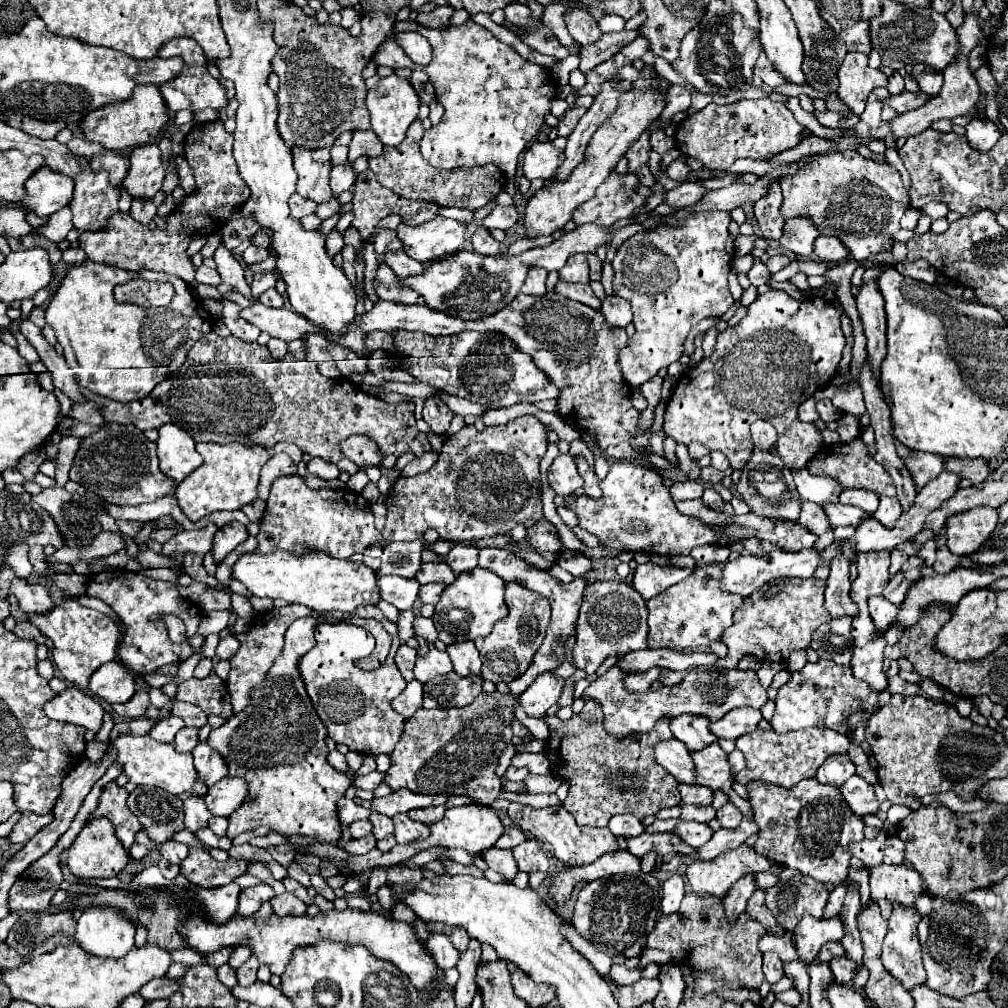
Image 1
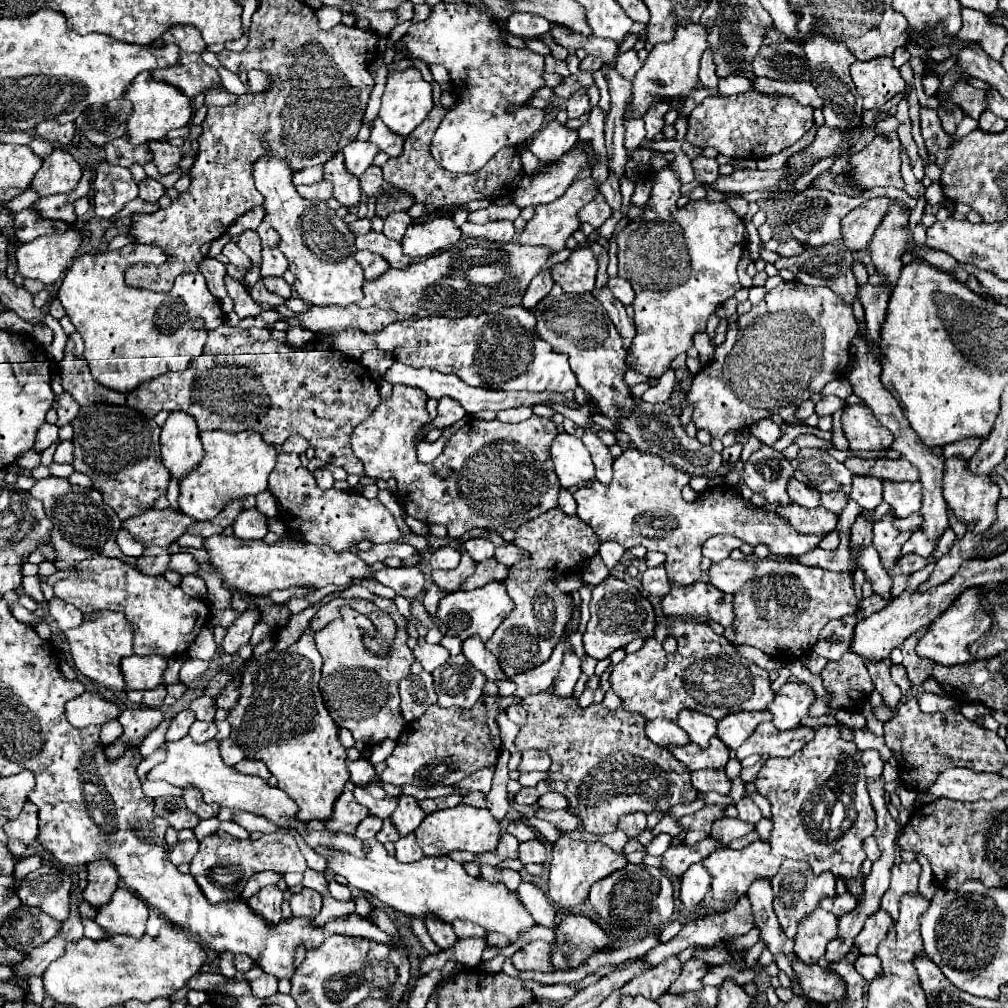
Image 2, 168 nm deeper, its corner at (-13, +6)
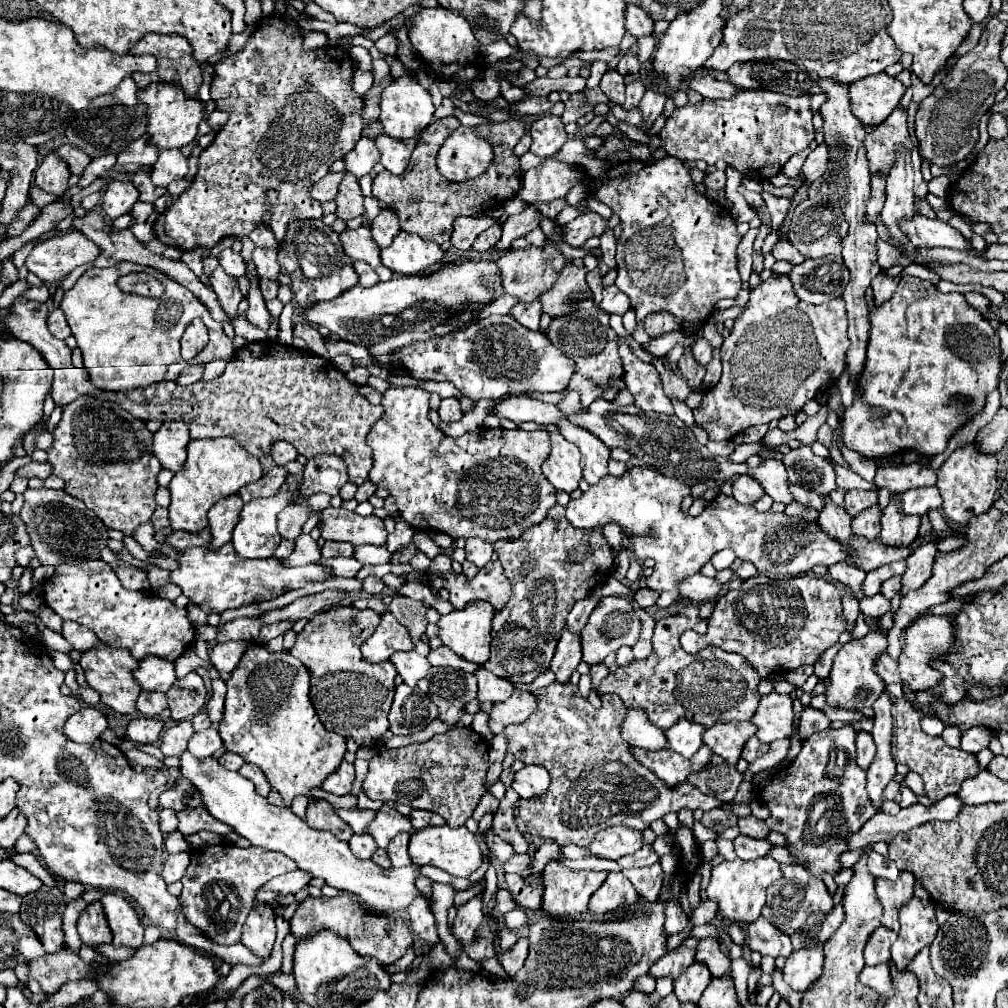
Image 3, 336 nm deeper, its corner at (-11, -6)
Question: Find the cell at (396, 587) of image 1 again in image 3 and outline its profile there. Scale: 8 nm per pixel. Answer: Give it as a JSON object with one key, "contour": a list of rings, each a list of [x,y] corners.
{"contour":[[[367,576],[367,578],[363,580],[363,590],[365,590],[367,594],[371,594],[371,596],[379,596],[379,594],[385,592],[385,584],[383,584],[383,580],[377,578],[377,576]]]}

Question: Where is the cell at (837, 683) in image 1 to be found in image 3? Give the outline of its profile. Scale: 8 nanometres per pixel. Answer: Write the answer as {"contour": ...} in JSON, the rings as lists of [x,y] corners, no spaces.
{"contour":[[[769,692],[761,698],[761,704],[751,720],[757,726],[757,738],[771,744],[779,738],[789,738],[793,730],[793,700],[789,694]]]}

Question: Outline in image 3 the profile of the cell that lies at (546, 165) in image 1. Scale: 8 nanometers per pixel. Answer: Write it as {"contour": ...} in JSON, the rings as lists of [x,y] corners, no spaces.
{"contour":[[[547,114],[547,116],[541,116],[537,118],[531,128],[529,128],[529,134],[533,138],[533,144],[531,144],[531,152],[535,156],[541,156],[541,158],[549,158],[549,156],[555,156],[559,152],[559,148],[565,144],[567,140],[567,132],[563,128],[563,122],[559,116],[553,116],[553,114]]]}

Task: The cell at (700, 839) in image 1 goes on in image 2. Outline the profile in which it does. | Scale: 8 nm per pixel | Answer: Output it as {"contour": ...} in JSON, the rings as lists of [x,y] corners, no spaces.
{"contour":[[[719,818],[713,822],[713,830],[711,830],[711,836],[729,844],[731,840],[735,838],[741,838],[745,834],[749,834],[755,826],[753,824],[747,824],[747,822],[741,822],[741,820],[733,820],[733,818]]]}

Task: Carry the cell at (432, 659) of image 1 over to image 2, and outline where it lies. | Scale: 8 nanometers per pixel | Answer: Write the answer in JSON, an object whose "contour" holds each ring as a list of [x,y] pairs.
{"contour":[[[423,642],[419,644],[415,650],[413,650],[413,656],[423,664],[423,668],[427,672],[433,672],[435,668],[439,668],[441,664],[447,664],[447,660],[451,658],[449,650],[443,648],[441,644],[429,644],[429,642]]]}

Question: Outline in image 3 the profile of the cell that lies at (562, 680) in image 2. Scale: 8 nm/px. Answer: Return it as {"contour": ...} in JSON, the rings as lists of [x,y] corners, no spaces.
{"contour":[[[563,628],[557,652],[551,660],[551,670],[555,674],[555,680],[561,684],[569,682],[569,676],[573,674],[579,662],[581,662],[581,638],[573,634],[569,628]]]}

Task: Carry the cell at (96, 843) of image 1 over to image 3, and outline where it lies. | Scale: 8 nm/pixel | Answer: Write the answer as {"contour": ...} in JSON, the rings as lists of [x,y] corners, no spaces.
{"contour":[[[99,902],[89,904],[85,912],[81,912],[77,922],[77,932],[81,942],[93,950],[97,950],[97,946],[101,944],[111,944],[111,932]]]}

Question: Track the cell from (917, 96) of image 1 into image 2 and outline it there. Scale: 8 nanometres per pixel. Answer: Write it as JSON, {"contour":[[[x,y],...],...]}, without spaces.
{"contour":[[[965,82],[955,84],[951,100],[955,100],[961,106],[961,110],[975,120],[985,112],[985,92],[973,88],[971,84]]]}

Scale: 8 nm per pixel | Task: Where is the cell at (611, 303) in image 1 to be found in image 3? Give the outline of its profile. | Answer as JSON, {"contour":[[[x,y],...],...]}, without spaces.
{"contour":[[[607,286],[607,288],[603,288],[603,300],[599,302],[599,308],[609,312],[609,314],[621,314],[623,316],[631,308],[631,304],[629,304],[627,294],[623,294],[615,286]]]}

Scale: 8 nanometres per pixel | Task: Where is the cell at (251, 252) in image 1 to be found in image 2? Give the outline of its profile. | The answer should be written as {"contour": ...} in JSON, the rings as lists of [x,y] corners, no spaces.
{"contour":[[[261,222],[261,226],[257,228],[257,234],[261,238],[261,246],[263,248],[277,248],[279,244],[279,234],[267,224],[267,222]]]}

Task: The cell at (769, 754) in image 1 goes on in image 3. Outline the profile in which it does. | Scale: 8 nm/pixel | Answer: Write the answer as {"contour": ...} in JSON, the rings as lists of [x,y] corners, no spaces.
{"contour":[[[751,736],[751,738],[745,742],[745,748],[743,748],[741,756],[743,756],[747,762],[753,762],[755,758],[765,756],[765,754],[767,754],[767,750],[769,750],[769,746],[767,746],[767,744],[763,744],[763,742],[759,742],[755,736]]]}

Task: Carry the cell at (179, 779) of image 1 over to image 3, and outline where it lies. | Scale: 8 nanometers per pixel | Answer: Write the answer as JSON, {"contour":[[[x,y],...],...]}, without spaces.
{"contour":[[[189,752],[183,754],[181,774],[201,792],[203,802],[213,818],[229,824],[237,834],[247,838],[253,846],[265,850],[277,850],[295,860],[299,870],[311,872],[313,876],[323,878],[329,886],[355,894],[363,904],[375,910],[405,910],[411,900],[421,894],[415,888],[415,878],[419,876],[419,866],[411,864],[407,868],[391,868],[383,870],[373,860],[355,858],[349,850],[349,844],[333,836],[331,832],[313,830],[293,814],[291,808],[277,808],[267,802],[267,798],[259,796],[249,780],[245,780],[239,772],[231,772],[223,768],[213,756],[195,758]]]}

